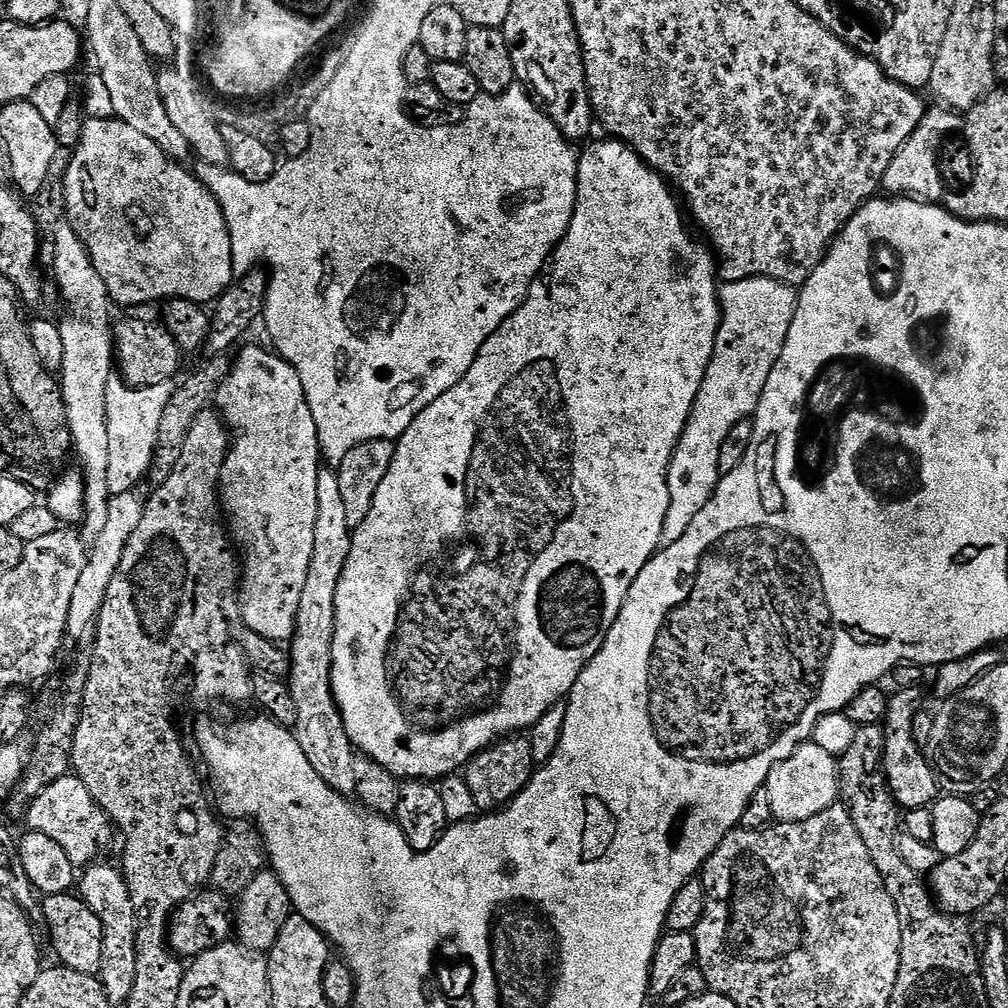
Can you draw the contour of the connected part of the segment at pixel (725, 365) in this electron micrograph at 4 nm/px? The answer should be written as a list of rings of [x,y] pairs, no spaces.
[[[756,276],[753,280],[739,280],[736,284],[724,284],[719,289],[718,295],[722,311],[720,335],[722,354],[713,359],[706,378],[699,388],[696,404],[688,419],[689,427],[695,428],[696,426],[696,434],[685,432],[680,436],[680,441],[676,445],[676,449],[680,451],[678,460],[688,460],[690,456],[694,456],[694,460],[704,462],[706,458],[712,458],[712,462],[714,462],[716,452],[721,452],[724,440],[732,428],[742,420],[755,415],[766,382],[769,381],[770,372],[777,364],[778,358],[781,357],[782,348],[784,348],[786,338],[789,336],[790,324],[796,313],[798,299],[797,293],[789,285],[777,280],[769,280],[767,276]]]

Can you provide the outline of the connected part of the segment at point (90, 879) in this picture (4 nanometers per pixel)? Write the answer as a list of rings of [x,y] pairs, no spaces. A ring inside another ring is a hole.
[[[103,862],[93,863],[83,869],[78,880],[78,895],[85,906],[102,922],[102,962],[98,979],[113,1006],[122,1006],[134,990],[136,961],[136,935],[138,918],[134,914],[134,902],[130,898],[128,884],[119,867],[111,868]]]

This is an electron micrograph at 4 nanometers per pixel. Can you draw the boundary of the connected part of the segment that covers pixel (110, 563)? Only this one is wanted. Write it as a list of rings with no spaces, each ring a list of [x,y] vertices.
[[[133,490],[126,494],[112,496],[108,502],[106,527],[102,534],[93,541],[84,564],[82,574],[78,578],[78,586],[74,586],[74,598],[70,598],[70,614],[68,615],[67,639],[91,641],[96,635],[96,624],[106,598],[106,590],[110,582],[114,582],[114,574],[118,570],[118,562],[122,562],[122,554],[126,550],[126,542],[130,542],[130,534],[138,530],[138,522],[142,522],[142,514],[146,507],[145,493]]]

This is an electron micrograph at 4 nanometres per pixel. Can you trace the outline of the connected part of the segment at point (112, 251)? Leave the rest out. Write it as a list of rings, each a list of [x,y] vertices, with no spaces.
[[[115,118],[89,119],[81,131],[80,144],[75,148],[73,161],[76,163],[76,202],[66,202],[67,217],[76,231],[83,237],[92,262],[97,268],[102,282],[108,287],[109,297],[120,304],[148,304],[151,300],[168,302],[173,297],[192,300],[196,304],[208,306],[216,302],[234,281],[234,269],[232,267],[232,243],[228,233],[228,223],[220,204],[212,195],[212,189],[207,187],[203,179],[195,180],[172,157],[167,156],[146,134],[138,134],[134,126]]]

